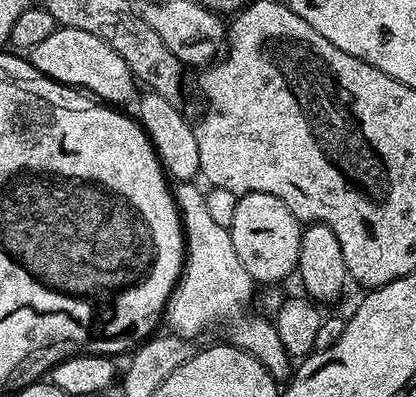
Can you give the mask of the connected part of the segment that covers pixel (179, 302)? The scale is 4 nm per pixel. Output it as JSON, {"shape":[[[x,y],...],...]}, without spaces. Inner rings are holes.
{"shape":[[[180,182],[174,188],[174,199],[186,237],[186,257],[181,277],[171,298],[166,301],[166,321],[172,327],[169,329],[177,336],[193,338],[220,324],[228,326],[231,343],[258,358],[277,380],[285,379],[290,372],[288,351],[282,346],[275,325],[250,312],[254,281],[235,253],[229,229],[218,226],[209,215],[205,189],[198,185],[196,182]]]}

